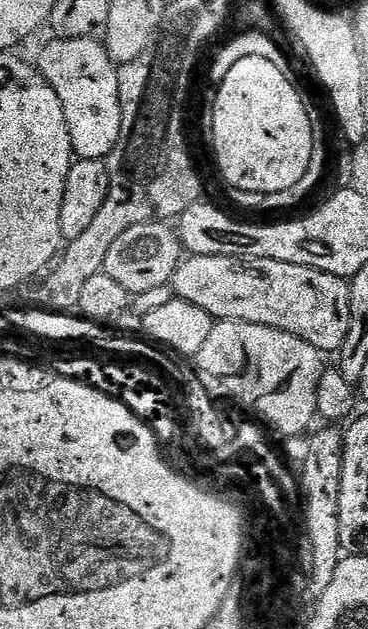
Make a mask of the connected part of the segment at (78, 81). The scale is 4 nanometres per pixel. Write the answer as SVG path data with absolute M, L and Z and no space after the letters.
M60 38L60 43L51 47L51 60L41 67L43 78L57 93L61 109L65 109L65 125L69 125L71 150L79 159L106 160L107 154L120 146L121 137L121 104L118 96L117 64L109 57L106 46L95 39Z

